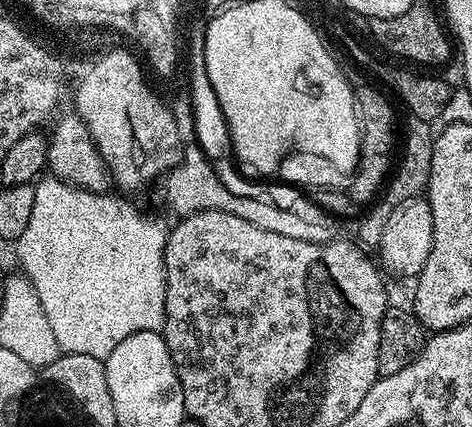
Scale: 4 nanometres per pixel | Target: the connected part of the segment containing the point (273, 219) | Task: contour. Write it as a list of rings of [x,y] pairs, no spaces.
[[[195,145],[185,146],[182,158],[176,166],[165,171],[159,180],[160,199],[176,214],[176,217],[202,213],[203,211],[221,211],[242,217],[242,221],[250,221],[250,225],[258,225],[258,229],[267,229],[270,233],[282,233],[282,237],[294,237],[294,241],[310,241],[311,243],[331,243],[337,238],[336,219],[328,211],[323,211],[316,203],[308,203],[303,207],[296,203],[293,207],[279,207],[276,201],[254,201],[254,197],[238,197],[218,181],[218,173],[212,162]]]

